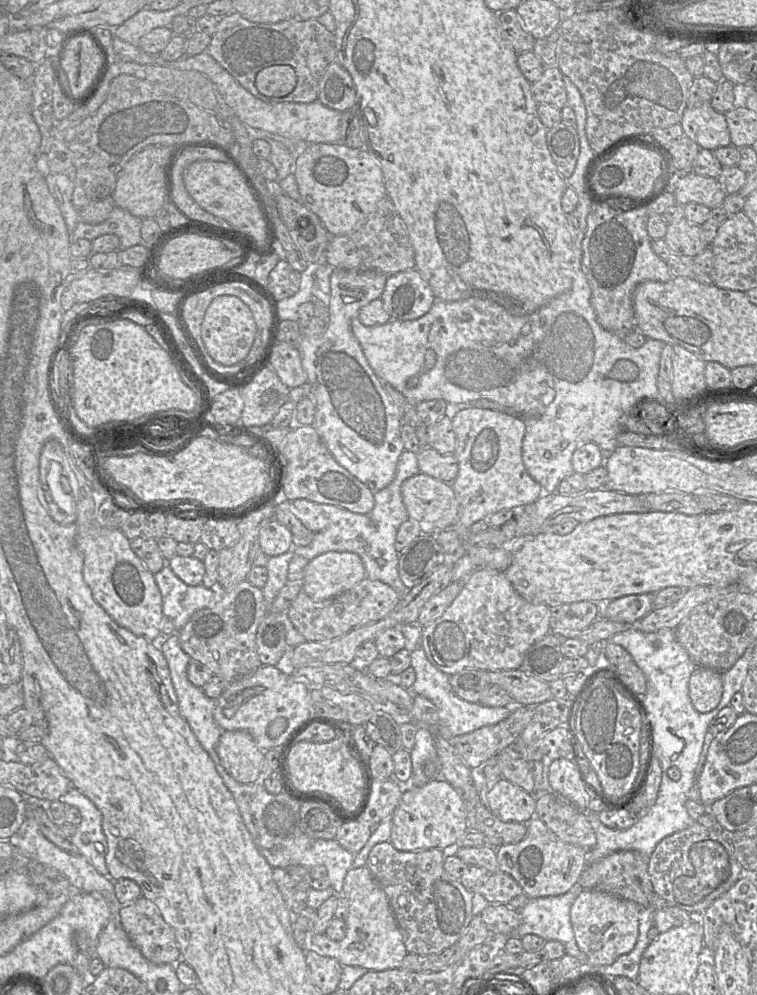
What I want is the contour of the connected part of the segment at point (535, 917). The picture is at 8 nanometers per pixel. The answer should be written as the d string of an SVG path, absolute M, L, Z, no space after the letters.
M576 882L562 895L530 899L519 909L522 923L511 937L535 934L546 941L560 941L565 946L566 954L577 958L587 969L587 957L577 945L570 917L571 906L582 890Z

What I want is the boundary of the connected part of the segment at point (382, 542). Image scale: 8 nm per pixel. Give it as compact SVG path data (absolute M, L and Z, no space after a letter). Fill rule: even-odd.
M404 450L398 459L392 482L384 489L374 491L375 505L371 514L353 513L335 505L319 504L306 499L291 501L293 514L314 535L309 545L296 547L294 555L302 556L310 561L330 551L355 553L363 562L366 577L389 585L401 599L409 591L399 577L399 553L395 549L397 531L400 525L409 518L403 503L401 486L406 479L419 472L417 453Z

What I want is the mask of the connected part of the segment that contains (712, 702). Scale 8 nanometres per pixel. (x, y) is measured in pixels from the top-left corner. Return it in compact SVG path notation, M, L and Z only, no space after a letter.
M695 667L689 681L689 696L698 712L707 713L715 709L722 693L722 673L706 667Z

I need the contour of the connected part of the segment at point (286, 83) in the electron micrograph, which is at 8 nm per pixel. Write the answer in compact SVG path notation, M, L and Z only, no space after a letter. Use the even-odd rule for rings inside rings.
M271 65L261 69L255 79L258 91L267 97L284 97L296 87L297 77L289 65Z

